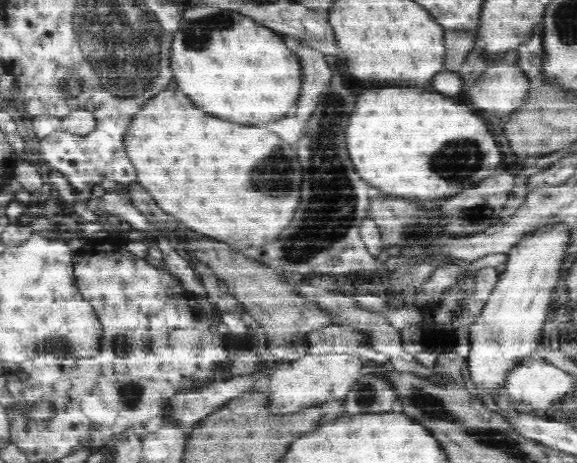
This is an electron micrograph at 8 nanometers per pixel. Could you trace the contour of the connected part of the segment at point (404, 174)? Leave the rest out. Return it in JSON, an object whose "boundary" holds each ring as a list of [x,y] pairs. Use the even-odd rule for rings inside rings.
{"boundary":[[[385,86],[365,90],[353,110],[347,132],[347,148],[359,174],[373,186],[391,196],[405,198],[441,198],[459,194],[465,188],[473,188],[481,180],[493,176],[503,162],[501,148],[485,120],[463,104],[455,104],[451,96],[437,92],[423,92],[423,88],[409,86]],[[463,138],[463,144],[457,140]]]}

